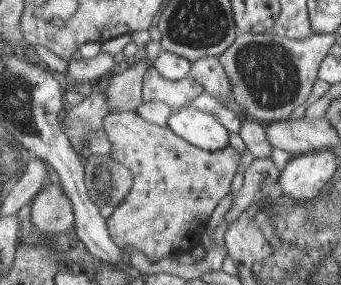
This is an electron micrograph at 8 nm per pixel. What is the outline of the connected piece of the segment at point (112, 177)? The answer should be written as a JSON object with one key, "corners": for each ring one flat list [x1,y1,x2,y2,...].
{"corners":[[91,153,85,157,86,188,96,205,121,204,133,186,130,169,120,165,109,154]]}

